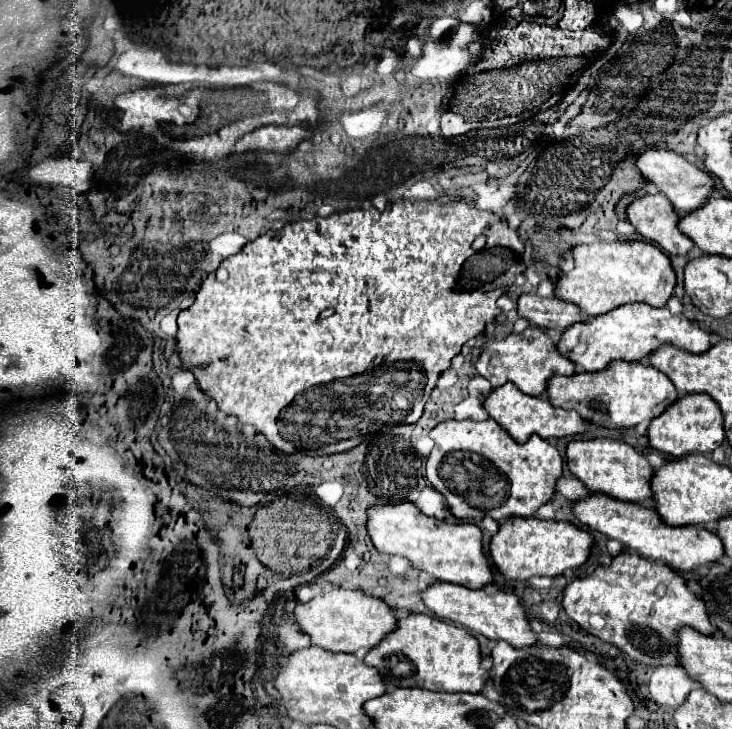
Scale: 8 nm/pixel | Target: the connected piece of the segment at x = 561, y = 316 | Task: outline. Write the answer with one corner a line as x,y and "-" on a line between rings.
522,294
518,298
518,314
534,326
550,326
558,330
584,320
578,306
560,298
540,298
536,294

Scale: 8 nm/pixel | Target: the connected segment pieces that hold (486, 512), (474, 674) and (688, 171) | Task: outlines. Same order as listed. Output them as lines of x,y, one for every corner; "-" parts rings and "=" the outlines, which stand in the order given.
490,418
484,422
448,420
432,428
430,438
434,440
434,450
426,460
426,478
446,498
448,508
456,518
482,520
484,516
490,516
500,522
510,516
534,516
534,512
554,496
556,480
562,476
560,452
550,442
532,434
528,442
516,444
510,440
508,432
=
410,612
404,618
398,618
396,628
380,644
368,650
368,654
364,656
364,662
380,670
386,690
392,690
396,686
418,686
418,688
436,690
436,692
480,692
488,678
488,672
480,666
478,640
468,630
448,624
444,620
438,620
434,616
416,614
416,612
=
646,150
644,154
638,156
636,168
640,170
640,174
644,176
646,182
654,184
658,188
658,192
662,192
672,202
676,214
680,214
680,216
702,206
706,202
706,198
712,194
714,182
710,178
710,174
706,174
704,170
700,170
698,166
684,160
680,154
674,154
670,150

